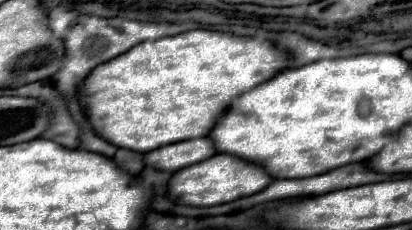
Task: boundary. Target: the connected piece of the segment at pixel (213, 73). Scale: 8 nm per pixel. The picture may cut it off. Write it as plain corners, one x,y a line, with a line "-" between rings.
190,30
178,36
146,40
122,58
98,64
82,80
78,96
92,130
106,142
150,152
170,142
208,136
232,98
286,70
282,54
258,38
242,38
214,30

